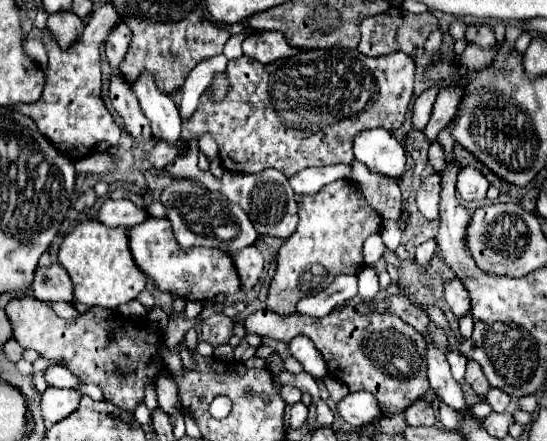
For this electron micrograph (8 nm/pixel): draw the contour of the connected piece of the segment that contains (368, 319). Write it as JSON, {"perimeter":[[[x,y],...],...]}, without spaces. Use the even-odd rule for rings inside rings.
{"perimeter":[[[350,304],[334,308],[324,318],[306,314],[278,316],[272,310],[258,310],[246,318],[246,330],[284,342],[290,342],[298,334],[308,336],[324,356],[328,376],[344,382],[350,390],[372,392],[384,416],[402,412],[410,402],[420,400],[430,386],[426,380],[424,336],[390,312],[370,310],[366,314],[360,314]]]}

